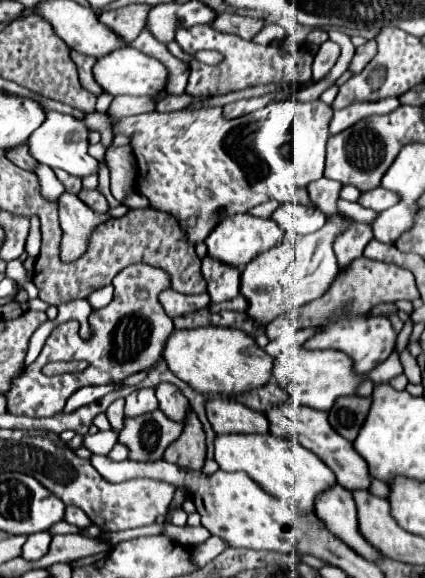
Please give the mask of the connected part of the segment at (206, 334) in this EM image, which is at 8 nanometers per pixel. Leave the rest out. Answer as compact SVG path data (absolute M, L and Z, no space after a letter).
M221 326L173 330L167 338L163 360L177 378L185 380L191 388L197 388L197 392L219 396L233 396L267 384L271 380L273 366L271 356L259 348L247 332Z

